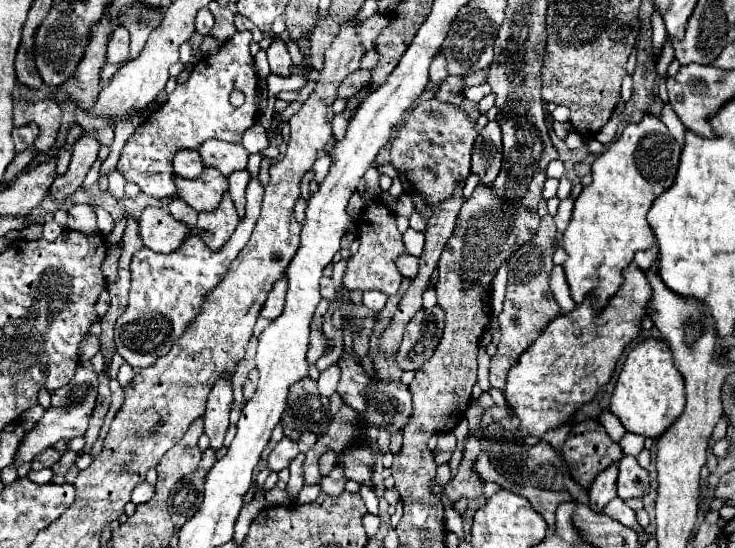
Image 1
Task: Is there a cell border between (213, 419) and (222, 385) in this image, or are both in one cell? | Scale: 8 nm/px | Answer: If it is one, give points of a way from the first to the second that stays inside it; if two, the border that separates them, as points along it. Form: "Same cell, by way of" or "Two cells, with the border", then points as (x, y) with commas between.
Same cell, by way of (221, 407)

